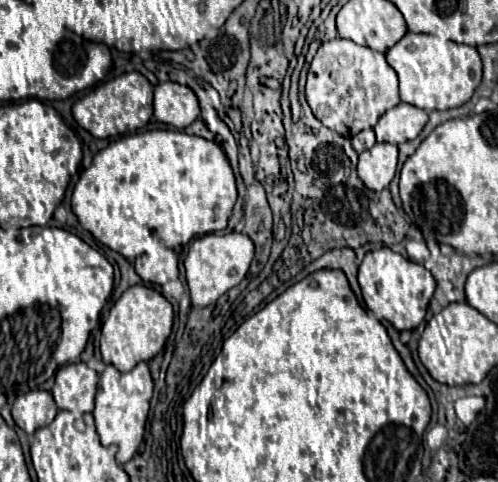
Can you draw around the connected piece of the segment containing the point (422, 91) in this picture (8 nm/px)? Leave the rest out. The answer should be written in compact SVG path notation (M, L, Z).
M408 32L386 52L388 64L400 80L400 100L422 110L450 110L466 104L482 80L482 60L478 50L466 44L442 42L430 34Z

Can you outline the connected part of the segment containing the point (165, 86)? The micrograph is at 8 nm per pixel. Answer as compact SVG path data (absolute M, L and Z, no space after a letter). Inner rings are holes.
M178 82L156 84L154 116L156 120L176 128L190 126L200 116L200 106L194 90Z

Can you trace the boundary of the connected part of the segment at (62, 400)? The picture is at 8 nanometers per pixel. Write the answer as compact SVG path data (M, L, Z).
M76 362L58 368L52 396L60 410L92 412L96 388L98 372L88 368L84 362Z

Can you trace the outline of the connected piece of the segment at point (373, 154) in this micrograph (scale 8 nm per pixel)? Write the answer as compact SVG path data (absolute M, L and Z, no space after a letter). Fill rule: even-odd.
M382 142L364 150L358 158L358 176L370 190L384 190L392 182L398 164L398 148Z

